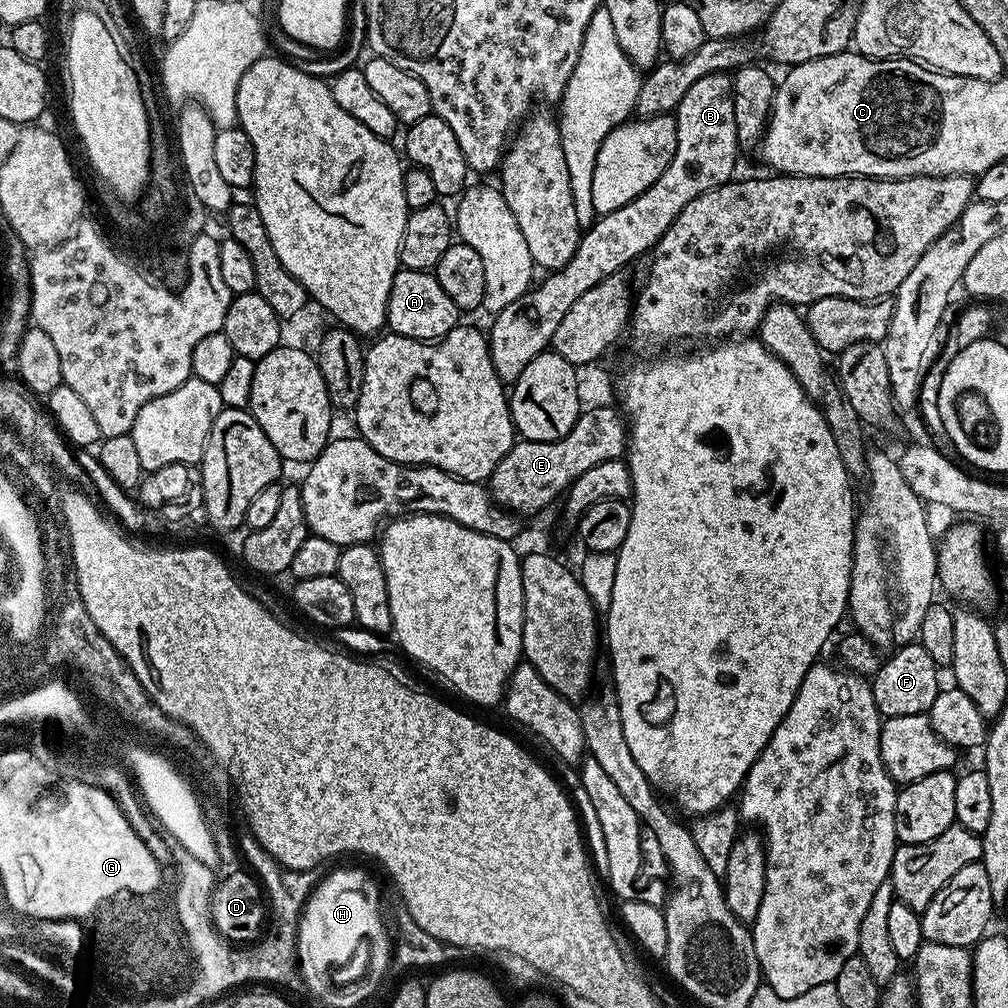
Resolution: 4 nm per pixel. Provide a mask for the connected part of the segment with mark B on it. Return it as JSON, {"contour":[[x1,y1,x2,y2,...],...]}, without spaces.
{"contour":[[715,72,706,78,698,78,690,90,686,90,686,98,675,110,676,129,678,130,678,146,674,150,674,158,670,166,647,188,638,198,626,202,613,212,605,212,587,225,581,235,578,250,574,258,564,268,549,271,544,281,529,288,528,293,518,302,510,302,506,310,495,313,492,329,487,329,488,349,494,362,494,370,505,385,516,383,518,374,534,362,538,353,545,351,554,338,554,330,558,330,558,322,562,322,566,310,586,294,598,282,608,276,615,276,631,260,640,255,651,253,652,249,666,234,666,230,702,194,714,190,718,186,729,183,733,179,732,171,736,168,736,152,740,148,738,130,734,126,734,90,732,77,728,72]]}

